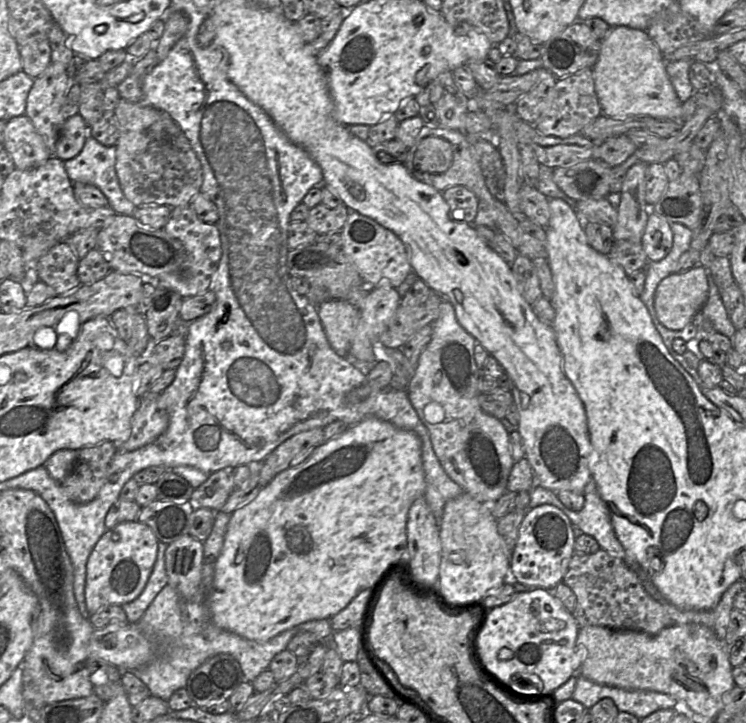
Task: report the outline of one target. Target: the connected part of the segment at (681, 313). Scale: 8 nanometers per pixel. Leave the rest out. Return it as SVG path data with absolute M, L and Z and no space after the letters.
M702 265L668 275L655 292L654 305L659 321L669 330L683 329L705 305L708 291L708 271Z

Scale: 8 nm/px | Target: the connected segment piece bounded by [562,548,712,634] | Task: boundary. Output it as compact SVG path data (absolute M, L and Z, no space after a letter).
M599 549L593 554L575 553L564 575L564 584L576 595L576 608L572 612L579 629L584 626L603 626L617 630L635 630L656 634L675 624L708 624L711 614L681 613L668 601L652 596L639 575L625 560Z

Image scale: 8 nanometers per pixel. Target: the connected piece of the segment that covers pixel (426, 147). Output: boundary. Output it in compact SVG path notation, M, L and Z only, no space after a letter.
M426 137L418 145L415 165L424 172L443 173L453 161L450 143L439 137Z

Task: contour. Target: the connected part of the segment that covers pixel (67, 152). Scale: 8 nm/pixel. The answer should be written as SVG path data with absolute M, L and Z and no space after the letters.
M80 114L66 119L57 140L54 156L66 161L77 156L88 136L89 127Z

